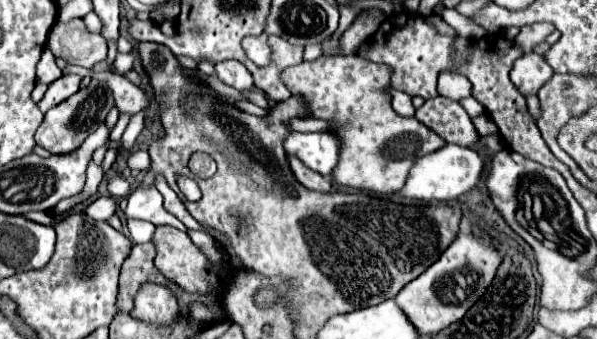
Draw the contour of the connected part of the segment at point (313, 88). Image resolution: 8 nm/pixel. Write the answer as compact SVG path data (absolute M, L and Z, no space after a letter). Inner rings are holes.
M338 55L338 57L318 57L316 61L302 61L296 67L288 67L282 73L282 83L286 83L288 91L302 99L304 107L308 109L306 117L324 119L334 125L330 129L336 139L340 139L340 163L332 169L332 179L356 191L374 191L374 193L396 193L402 189L410 167L414 161L426 153L432 153L446 145L434 131L428 131L426 125L416 121L414 117L400 117L392 109L392 95L388 93L390 87L390 67L384 63L372 63L358 55Z

